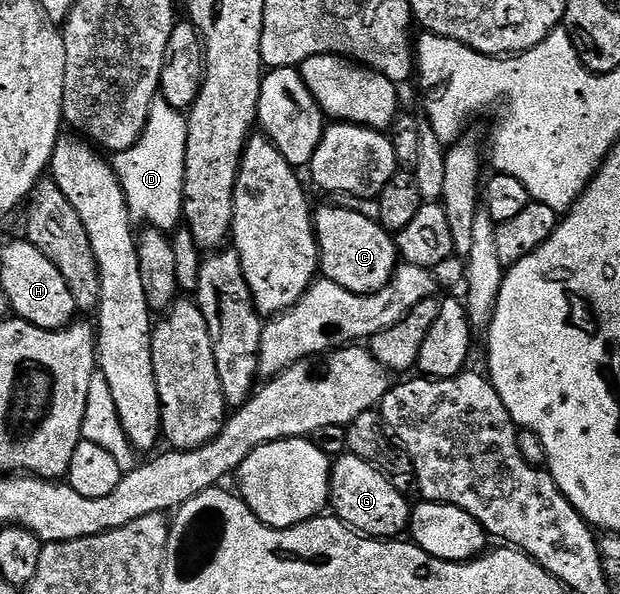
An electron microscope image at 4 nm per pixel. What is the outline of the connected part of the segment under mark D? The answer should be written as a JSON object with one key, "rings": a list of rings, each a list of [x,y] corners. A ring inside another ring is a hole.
{"rings":[[[163,103],[150,107],[145,128],[131,149],[116,152],[111,166],[125,194],[130,220],[146,228],[164,233],[178,230],[183,219],[183,181],[185,180],[185,154],[189,120],[178,108]]]}

